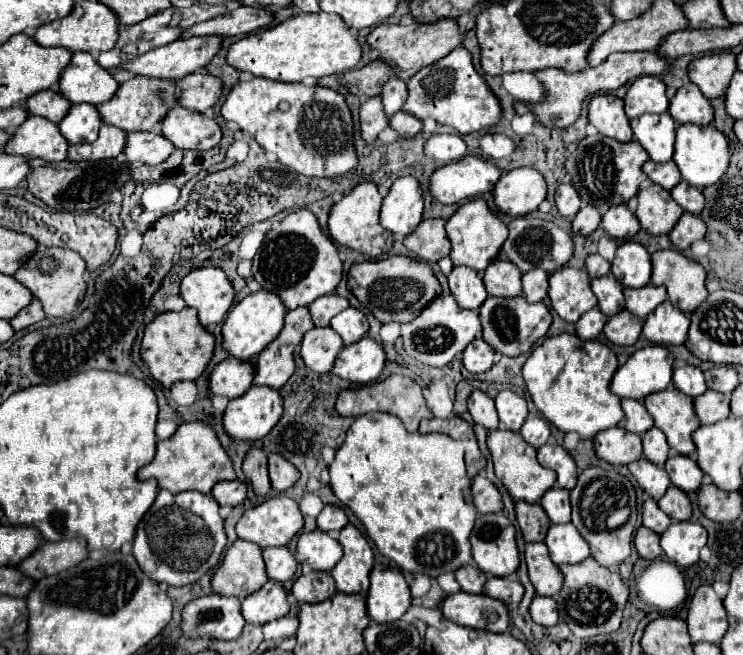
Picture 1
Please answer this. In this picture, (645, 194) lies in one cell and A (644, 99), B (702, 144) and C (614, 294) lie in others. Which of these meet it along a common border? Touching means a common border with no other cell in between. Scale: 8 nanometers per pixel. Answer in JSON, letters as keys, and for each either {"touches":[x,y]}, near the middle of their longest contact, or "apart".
{"A":"apart","B":"apart","C":"apart"}

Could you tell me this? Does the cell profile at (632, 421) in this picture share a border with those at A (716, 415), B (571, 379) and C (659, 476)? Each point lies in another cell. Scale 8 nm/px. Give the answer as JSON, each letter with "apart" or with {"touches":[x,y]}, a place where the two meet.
{"A":"apart","B":{"touches":[623,412]},"C":"apart"}

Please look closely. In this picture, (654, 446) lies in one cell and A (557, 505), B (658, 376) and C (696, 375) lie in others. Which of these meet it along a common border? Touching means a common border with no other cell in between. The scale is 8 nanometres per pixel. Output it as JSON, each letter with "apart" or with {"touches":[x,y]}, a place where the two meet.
{"A":"apart","B":"apart","C":"apart"}

